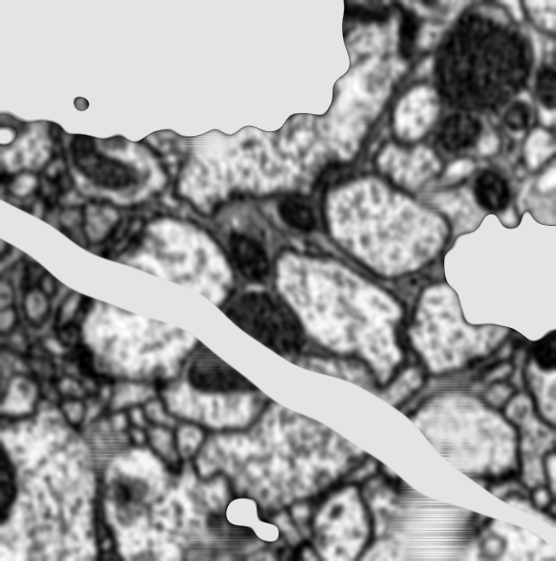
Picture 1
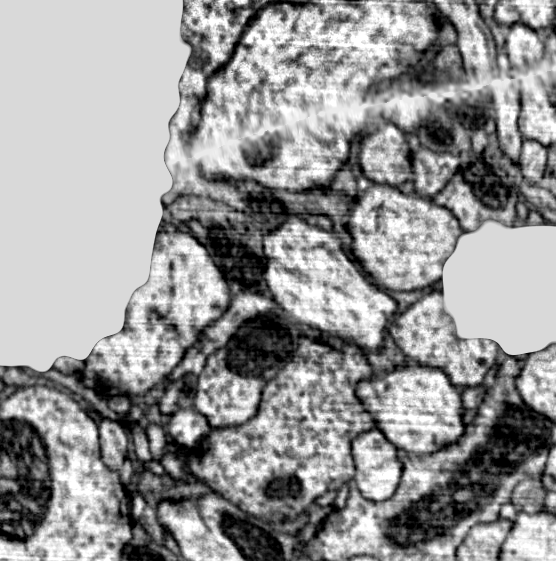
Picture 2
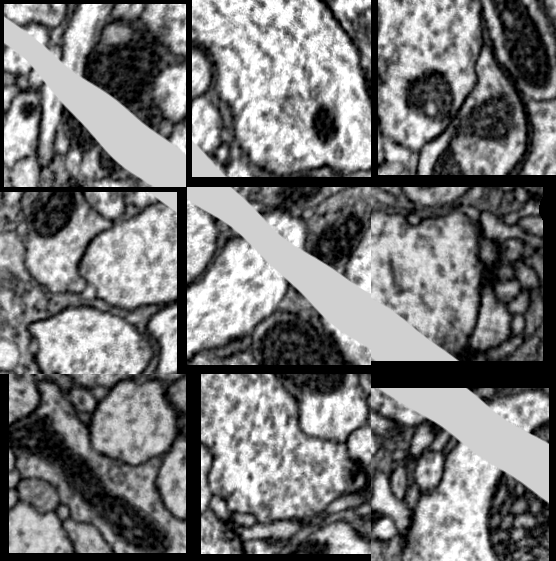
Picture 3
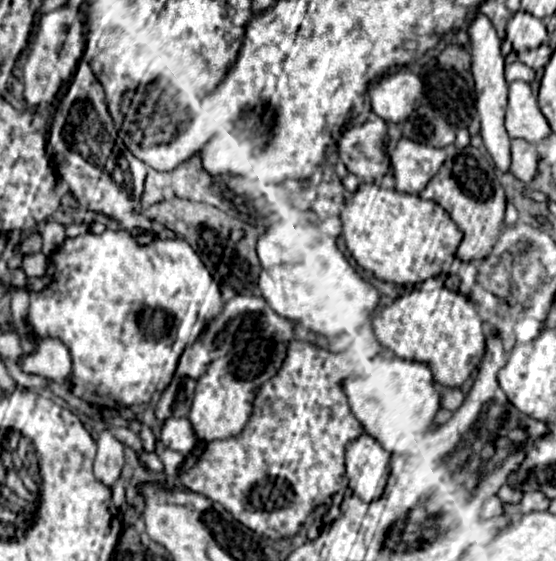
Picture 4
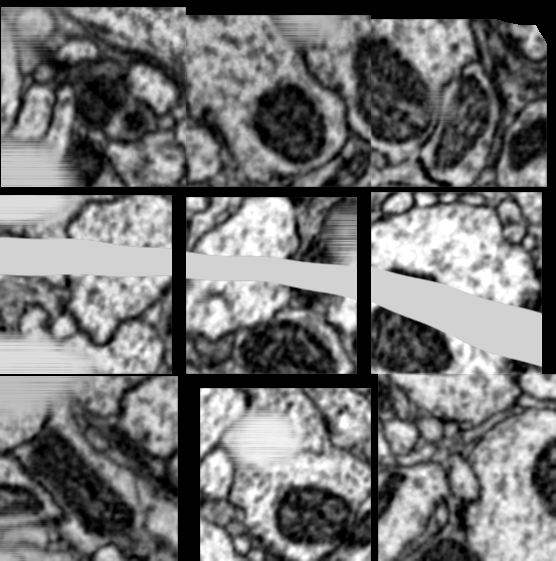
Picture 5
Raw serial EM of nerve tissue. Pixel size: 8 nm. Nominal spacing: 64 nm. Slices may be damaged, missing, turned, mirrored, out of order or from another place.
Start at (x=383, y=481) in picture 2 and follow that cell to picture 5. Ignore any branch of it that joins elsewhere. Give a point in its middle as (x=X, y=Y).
(x=212, y=476)

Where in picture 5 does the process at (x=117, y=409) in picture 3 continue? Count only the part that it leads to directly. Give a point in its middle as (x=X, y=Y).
(x=165, y=410)

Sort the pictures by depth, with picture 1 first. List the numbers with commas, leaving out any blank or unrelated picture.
1, 3, 2, 4, 5

